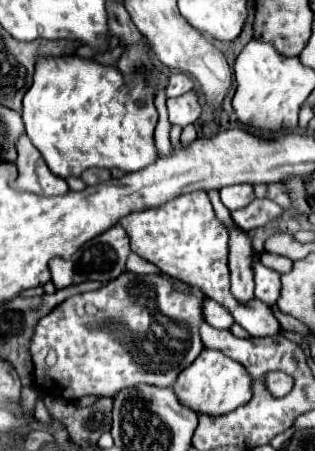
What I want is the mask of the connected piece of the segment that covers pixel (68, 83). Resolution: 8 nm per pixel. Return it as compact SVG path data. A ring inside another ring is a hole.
M78 55L42 57L34 71L34 83L24 95L22 121L26 125L26 135L42 153L50 171L66 179L72 175L80 175L90 167L118 167L130 173L154 163L158 151L152 135L158 123L158 113L154 107L154 89L146 79L148 73L124 75L114 65L102 65L98 61L84 59Z

